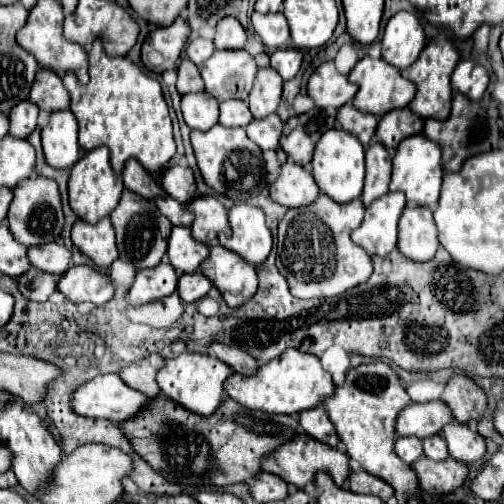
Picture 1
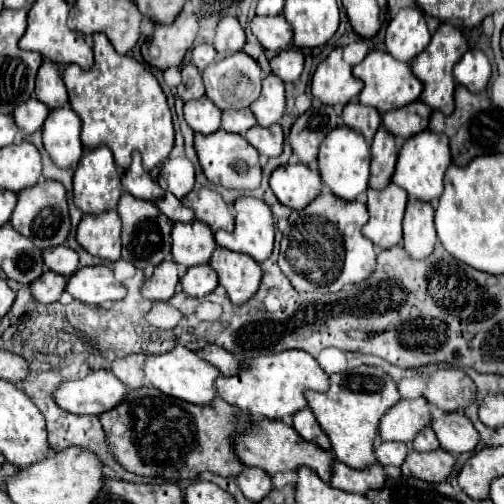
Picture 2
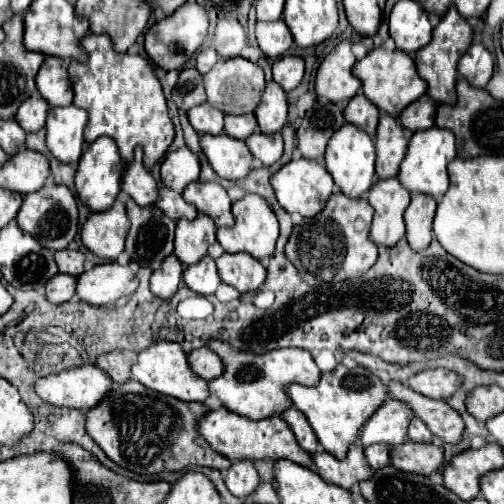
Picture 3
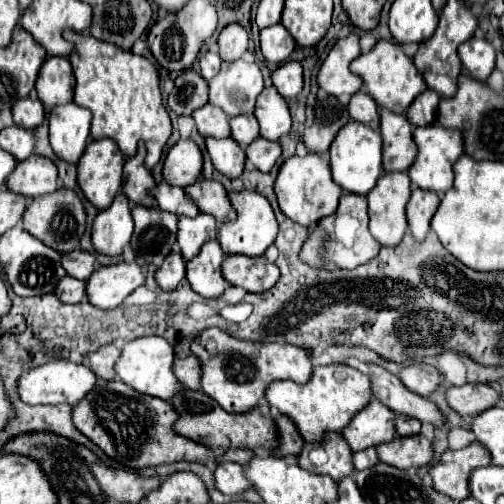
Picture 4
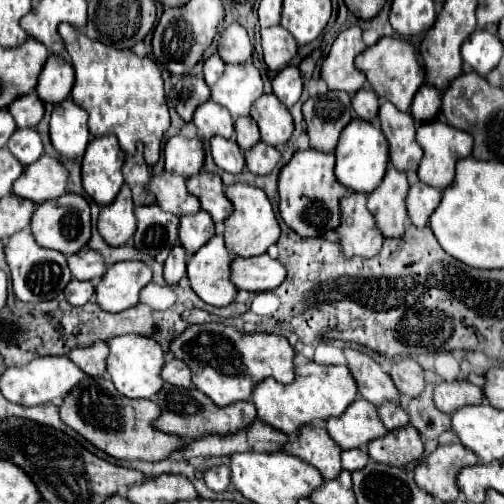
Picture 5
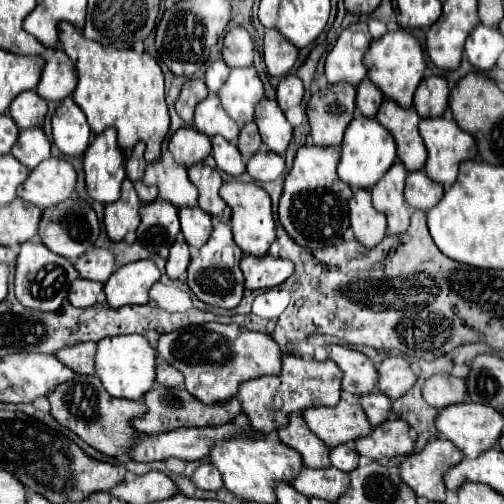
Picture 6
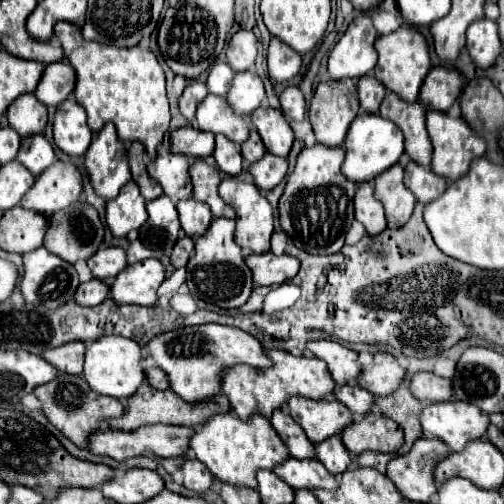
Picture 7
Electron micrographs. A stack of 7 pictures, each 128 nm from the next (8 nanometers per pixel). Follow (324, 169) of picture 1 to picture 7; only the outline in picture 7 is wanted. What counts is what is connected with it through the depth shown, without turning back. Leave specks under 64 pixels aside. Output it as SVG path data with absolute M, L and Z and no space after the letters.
M362 110L350 124L350 130L344 140L344 150L346 160L342 164L342 174L356 184L372 182L380 172L388 170L398 162L398 158L404 152L404 136L390 120L384 120L378 114L368 114Z

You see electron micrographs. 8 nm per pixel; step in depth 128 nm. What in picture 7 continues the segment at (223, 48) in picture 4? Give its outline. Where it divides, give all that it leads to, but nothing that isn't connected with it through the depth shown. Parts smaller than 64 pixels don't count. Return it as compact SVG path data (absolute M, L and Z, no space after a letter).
M238 30L236 34L232 34L228 48L226 48L226 56L228 56L228 64L234 72L252 70L256 54L258 54L258 40L252 32Z

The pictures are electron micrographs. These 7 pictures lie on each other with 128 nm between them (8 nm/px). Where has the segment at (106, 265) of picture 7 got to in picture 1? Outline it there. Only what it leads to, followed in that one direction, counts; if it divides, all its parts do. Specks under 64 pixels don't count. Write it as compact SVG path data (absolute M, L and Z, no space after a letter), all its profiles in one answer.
M46 242L36 248L28 248L30 264L54 276L60 276L64 270L68 270L70 258L72 258L70 250L58 242Z

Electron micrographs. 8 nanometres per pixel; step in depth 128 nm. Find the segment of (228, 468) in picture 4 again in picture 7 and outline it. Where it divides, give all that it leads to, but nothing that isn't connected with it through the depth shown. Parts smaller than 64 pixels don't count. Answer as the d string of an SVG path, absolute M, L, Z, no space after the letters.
M188 460L182 466L182 474L184 474L184 486L194 492L206 492L214 482L214 474L200 460Z

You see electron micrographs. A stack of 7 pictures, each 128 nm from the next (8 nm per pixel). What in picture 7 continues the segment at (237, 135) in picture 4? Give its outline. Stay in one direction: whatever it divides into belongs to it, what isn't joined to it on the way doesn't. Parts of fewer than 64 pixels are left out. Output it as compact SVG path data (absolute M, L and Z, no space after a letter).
M252 128L248 140L242 144L242 156L244 156L244 160L246 160L248 164L254 164L254 162L260 160L264 154L266 154L266 148L264 148L264 144L262 144L262 140L260 140L260 134L256 132L256 128Z

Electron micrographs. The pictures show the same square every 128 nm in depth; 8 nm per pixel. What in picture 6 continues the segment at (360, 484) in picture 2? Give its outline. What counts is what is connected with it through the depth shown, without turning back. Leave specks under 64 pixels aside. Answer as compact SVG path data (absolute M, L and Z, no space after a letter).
M300 412L292 414L290 424L286 428L278 430L278 438L286 446L300 452L304 458L304 464L308 468L316 470L316 468L328 468L330 466L330 458L328 458L330 448L324 442L320 442L320 438L308 428L308 424L304 422Z

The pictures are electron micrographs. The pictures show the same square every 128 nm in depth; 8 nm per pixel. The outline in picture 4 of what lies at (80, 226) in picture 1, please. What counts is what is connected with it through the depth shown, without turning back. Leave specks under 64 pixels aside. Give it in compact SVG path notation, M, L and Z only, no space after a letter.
M118 192L116 200L106 208L100 210L92 224L92 244L96 252L106 256L120 256L122 248L130 242L134 228L134 220L130 214L128 198Z

